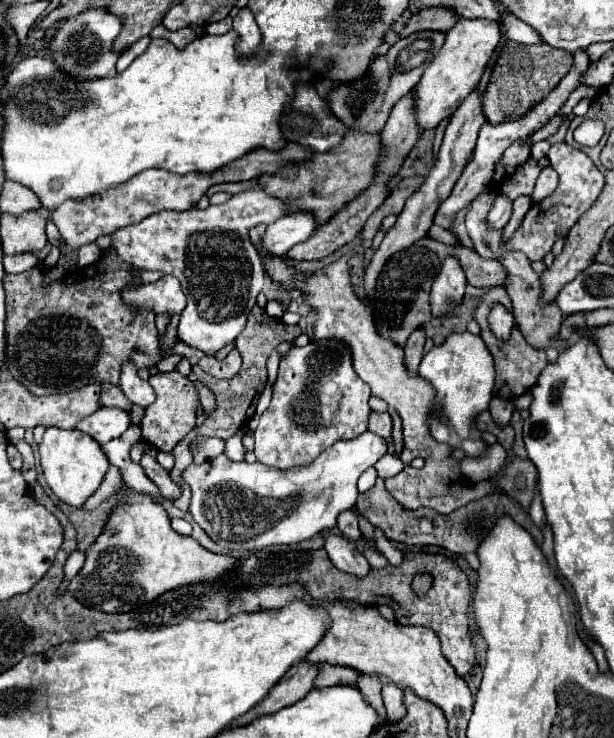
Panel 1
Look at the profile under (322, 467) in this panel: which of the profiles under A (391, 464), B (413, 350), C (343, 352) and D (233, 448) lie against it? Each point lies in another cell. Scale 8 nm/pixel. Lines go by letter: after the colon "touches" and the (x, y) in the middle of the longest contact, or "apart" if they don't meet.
A: touches (380, 458)
B: apart
C: touches (313, 459)
D: touches (231, 459)

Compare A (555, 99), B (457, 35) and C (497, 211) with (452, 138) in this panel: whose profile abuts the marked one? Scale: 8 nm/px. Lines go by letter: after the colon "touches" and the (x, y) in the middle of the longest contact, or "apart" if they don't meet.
A: touches (460, 174)
B: touches (463, 100)
C: apart

